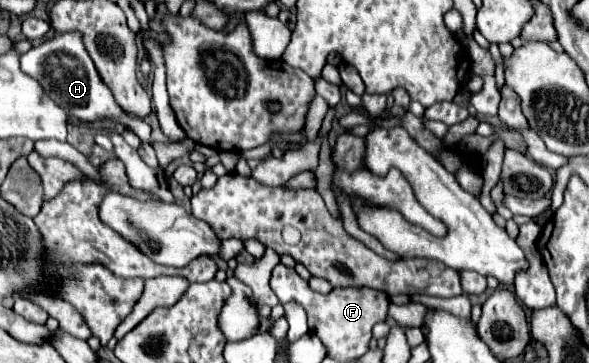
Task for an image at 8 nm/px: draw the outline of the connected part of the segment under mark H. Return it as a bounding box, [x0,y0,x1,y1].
[20,33,152,142]

